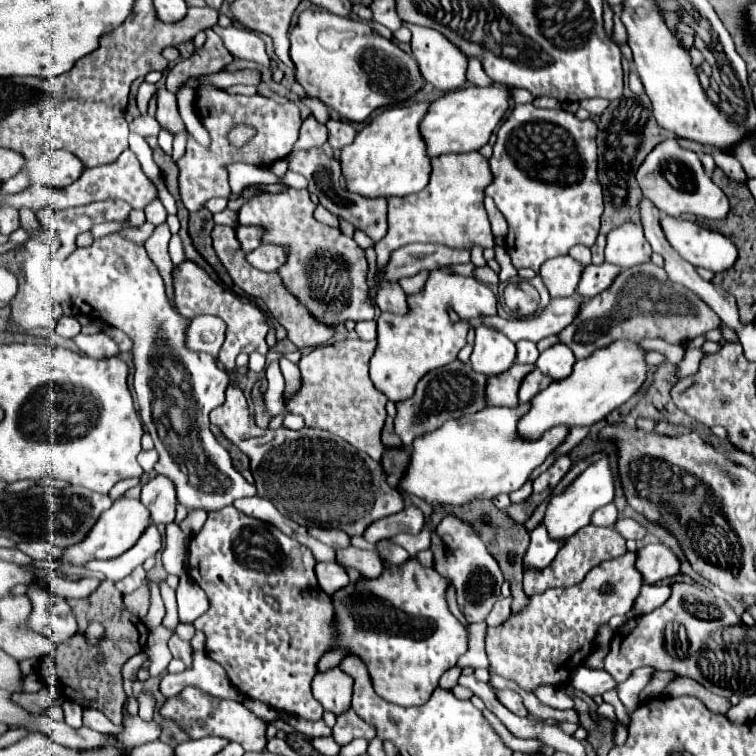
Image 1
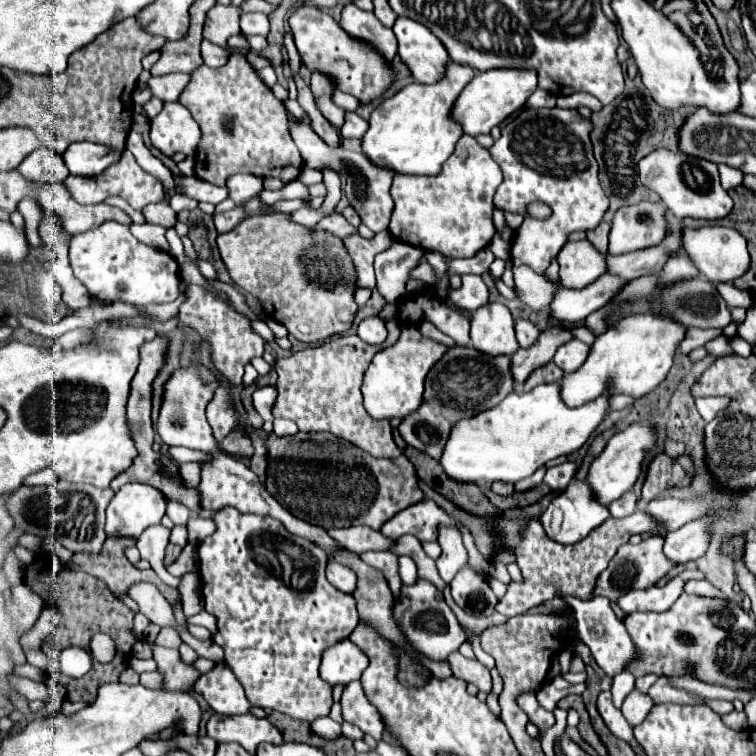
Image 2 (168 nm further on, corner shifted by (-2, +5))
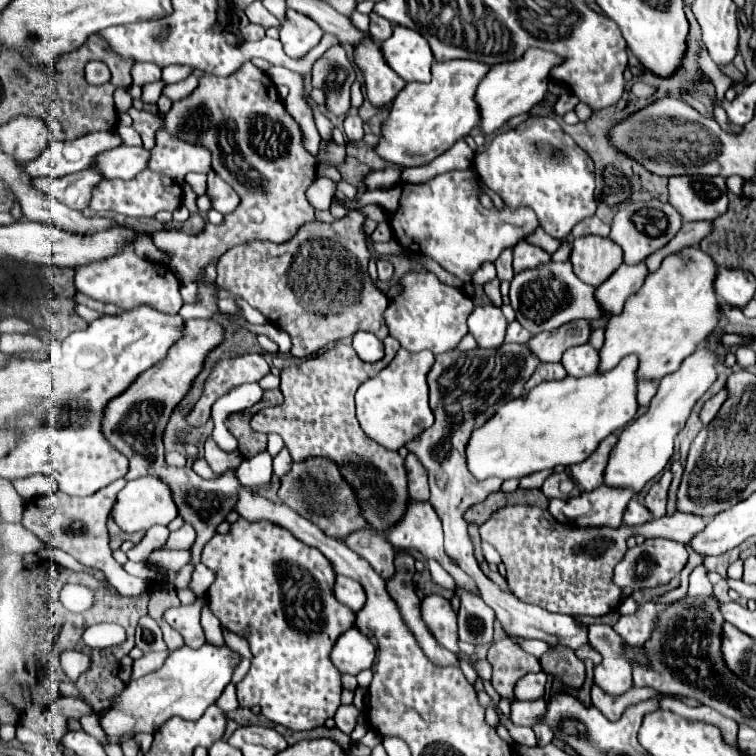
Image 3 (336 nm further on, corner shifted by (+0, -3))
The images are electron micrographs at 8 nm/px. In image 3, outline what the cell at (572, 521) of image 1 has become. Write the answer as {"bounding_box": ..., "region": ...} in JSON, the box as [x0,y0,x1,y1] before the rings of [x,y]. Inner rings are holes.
{"bounding_box":[605,344,721,492],"region":[[[703,344],[703,346],[699,346],[699,350],[695,354],[685,358],[685,362],[681,364],[681,368],[677,372],[673,372],[661,380],[659,390],[653,396],[647,414],[637,418],[633,424],[629,424],[621,432],[619,442],[613,448],[613,452],[609,456],[607,470],[605,470],[607,486],[633,488],[639,492],[651,478],[655,478],[667,466],[669,458],[673,456],[675,438],[677,438],[679,430],[685,426],[685,422],[691,414],[691,408],[719,376],[719,370],[717,370],[719,362],[721,362],[721,358],[717,356],[717,352],[709,350]]]}

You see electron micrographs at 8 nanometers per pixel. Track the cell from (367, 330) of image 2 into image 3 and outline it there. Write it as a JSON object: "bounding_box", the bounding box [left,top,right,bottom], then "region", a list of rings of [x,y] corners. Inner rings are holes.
{"bounding_box":[353,332,383,362],"region":[[[357,332],[353,336],[353,348],[365,362],[377,362],[383,358],[383,342],[369,332]]]}

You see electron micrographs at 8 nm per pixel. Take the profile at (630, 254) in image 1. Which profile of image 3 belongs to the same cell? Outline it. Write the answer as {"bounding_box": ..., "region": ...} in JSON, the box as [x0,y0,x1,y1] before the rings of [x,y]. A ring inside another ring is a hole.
{"bounding_box":[611,198,683,264],"region":[[[653,198],[649,202],[635,202],[635,204],[623,206],[615,214],[615,220],[611,226],[611,238],[623,248],[625,262],[637,264],[637,262],[645,260],[649,254],[653,254],[655,250],[663,248],[677,234],[681,224],[683,224],[681,214],[677,214],[677,210],[673,210],[673,206],[669,206],[669,202],[661,202],[661,200]]]}

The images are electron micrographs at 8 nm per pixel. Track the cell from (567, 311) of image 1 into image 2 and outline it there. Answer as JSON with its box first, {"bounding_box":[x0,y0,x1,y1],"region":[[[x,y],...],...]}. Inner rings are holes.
{"bounding_box":[549,274,627,324],"region":[[[603,274],[593,284],[581,290],[561,288],[549,306],[549,314],[551,318],[561,320],[561,322],[569,322],[569,324],[581,322],[585,320],[585,316],[605,306],[625,284],[627,280],[621,280],[619,276]]]}

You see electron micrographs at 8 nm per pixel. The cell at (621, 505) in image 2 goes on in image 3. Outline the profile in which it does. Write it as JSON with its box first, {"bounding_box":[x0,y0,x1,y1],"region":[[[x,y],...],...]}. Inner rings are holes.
{"bounding_box":[623,498,653,526],"region":[[[635,498],[629,502],[629,506],[627,506],[627,510],[625,510],[625,514],[623,514],[623,522],[627,524],[627,526],[639,526],[639,524],[645,524],[645,522],[649,522],[653,516],[649,514],[649,510],[641,504],[641,502],[637,502]]]}

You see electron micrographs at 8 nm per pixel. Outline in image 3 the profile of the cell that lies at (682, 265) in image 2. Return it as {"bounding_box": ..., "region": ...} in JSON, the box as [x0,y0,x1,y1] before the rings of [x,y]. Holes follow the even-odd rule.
{"bounding_box":[599,246,721,380],"region":[[[689,246],[677,254],[665,256],[661,266],[645,278],[645,284],[625,302],[621,314],[607,324],[605,344],[599,350],[599,370],[611,370],[629,354],[639,356],[637,376],[641,380],[661,380],[673,374],[681,362],[691,356],[699,342],[709,338],[721,320],[721,306],[713,288],[717,264],[699,246]]]}

